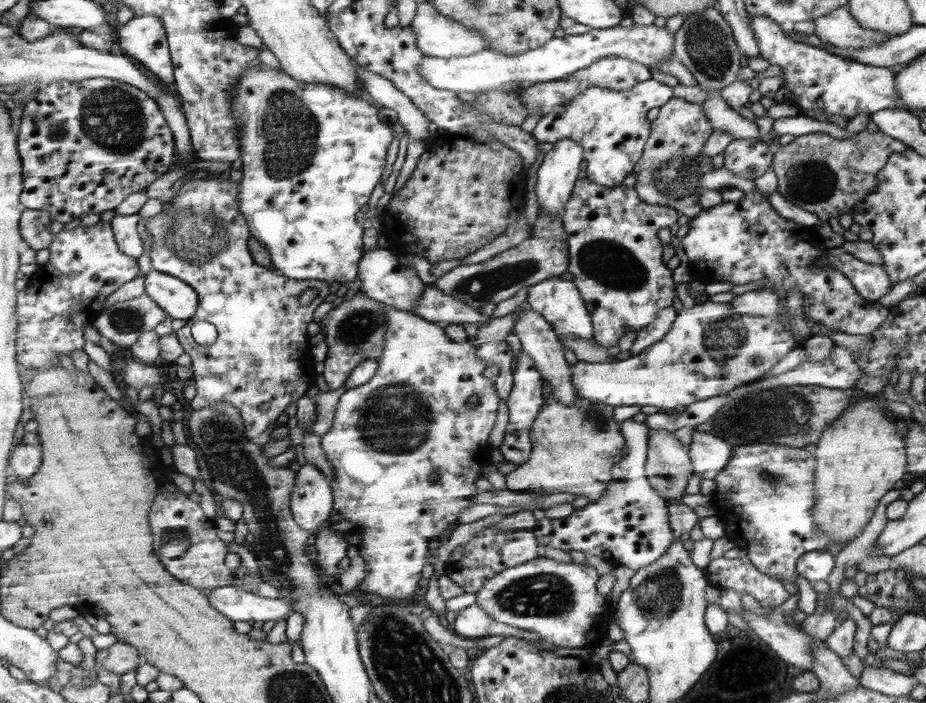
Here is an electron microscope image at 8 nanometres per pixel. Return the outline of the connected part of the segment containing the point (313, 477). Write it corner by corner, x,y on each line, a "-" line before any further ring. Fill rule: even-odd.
305,460
298,461
296,472
297,482
291,499
293,516
302,528
315,534
322,522
329,521
335,508
332,480

